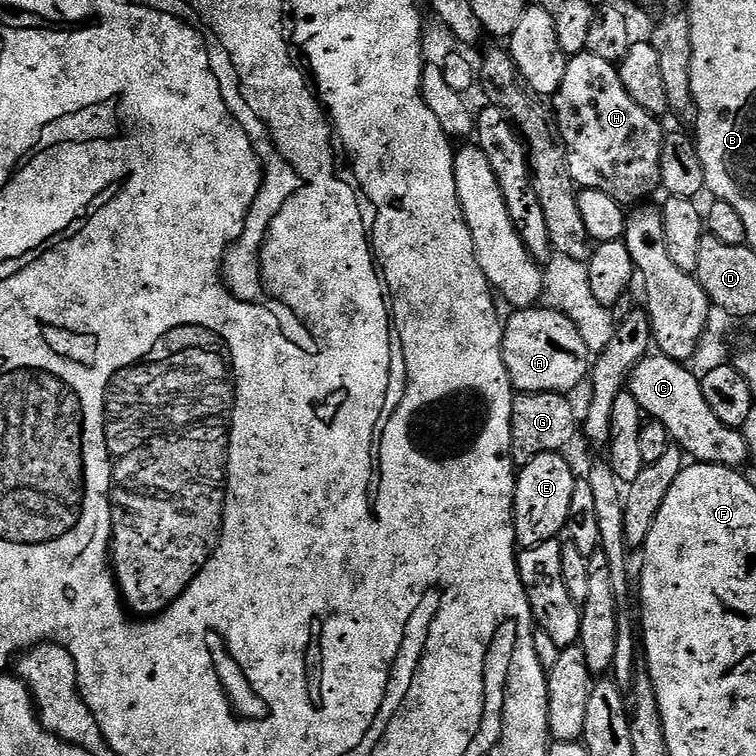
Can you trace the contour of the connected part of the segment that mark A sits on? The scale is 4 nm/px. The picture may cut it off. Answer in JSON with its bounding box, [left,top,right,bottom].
[502,306,594,394]

